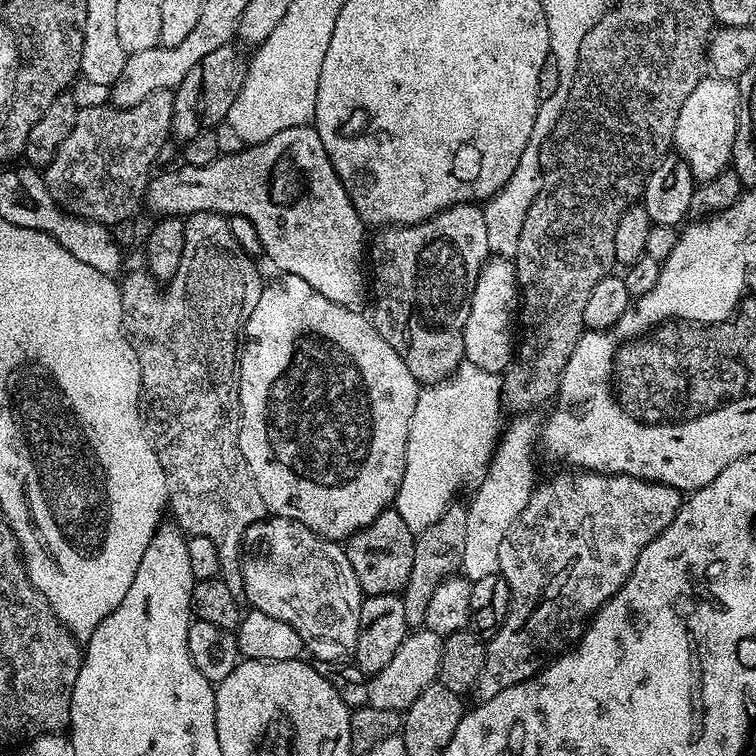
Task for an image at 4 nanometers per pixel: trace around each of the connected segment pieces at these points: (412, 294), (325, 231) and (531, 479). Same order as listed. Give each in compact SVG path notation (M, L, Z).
M476 202L455 204L429 220L384 226L377 232L380 233L370 240L370 296L376 299L370 311L372 325L394 346L398 358L406 362L406 370L414 374L416 381L424 386L436 384L452 376L465 361L464 327L468 305L472 303L480 271L490 259L484 209Z
M303 124L302 126L294 126L290 130L282 130L282 134L274 134L274 138L270 138L261 144L244 146L239 149L241 152L237 156L227 156L221 154L217 156L214 162L210 162L206 166L190 166L184 164L176 168L173 172L164 172L153 175L148 182L148 191L146 193L146 208L152 212L157 212L157 217L178 216L187 218L194 215L195 212L219 212L225 218L233 216L245 216L254 226L254 230L258 230L258 238L263 255L272 259L272 264L281 273L297 276L302 278L302 282L310 282L310 286L314 286L314 290L318 290L318 294L322 294L322 298L330 298L330 302L335 304L346 304L349 306L359 305L359 300L366 296L366 236L364 240L364 231L366 225L360 219L358 210L354 206L354 202L350 202L350 194L346 194L346 190L342 186L342 182L338 178L338 174L334 170L334 166L330 162L330 158L326 154L326 150L322 146L322 138L318 138L315 127Z
M520 414L513 419L516 421L509 428L507 425L488 464L487 475L475 489L477 492L472 496L472 504L467 505L466 551L462 553L462 572L471 581L500 571L498 550L502 547L502 538L506 538L506 530L514 526L518 514L526 510L526 502L530 502L532 489L538 483L532 451L538 448L542 428L538 420L536 424L534 417L532 414Z

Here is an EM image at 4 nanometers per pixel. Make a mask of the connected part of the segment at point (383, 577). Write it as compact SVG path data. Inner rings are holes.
M389 506L385 512L378 514L370 526L358 530L348 537L344 544L346 558L354 566L354 574L360 583L360 591L365 596L374 594L403 593L406 582L410 578L410 566L414 566L414 546L417 533L406 526L395 507Z

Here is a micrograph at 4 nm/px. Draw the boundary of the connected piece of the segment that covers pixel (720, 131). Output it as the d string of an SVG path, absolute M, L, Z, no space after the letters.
M715 74L705 75L704 79L698 82L698 86L690 90L690 98L682 102L682 110L678 110L678 122L674 126L672 142L675 151L690 166L692 175L697 181L714 178L714 174L724 171L731 165L739 113L739 83Z

